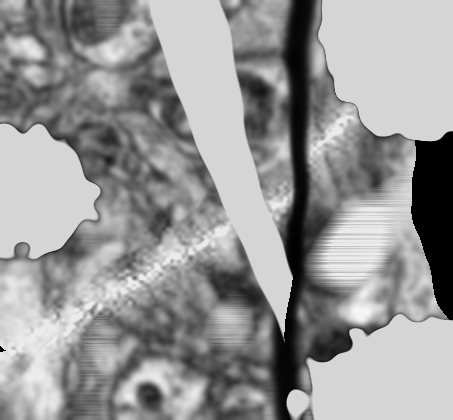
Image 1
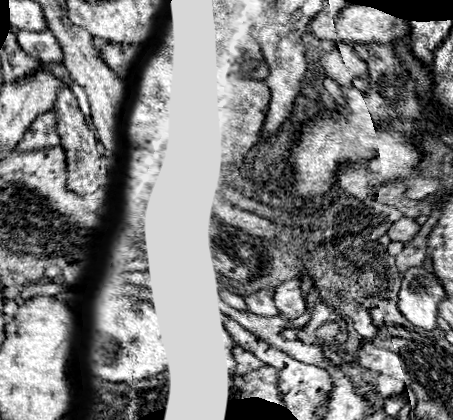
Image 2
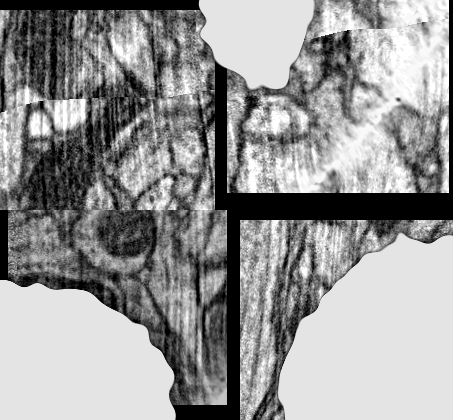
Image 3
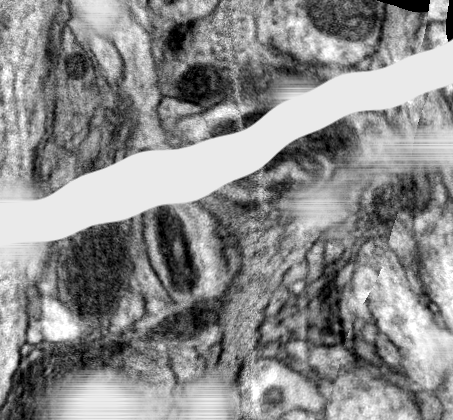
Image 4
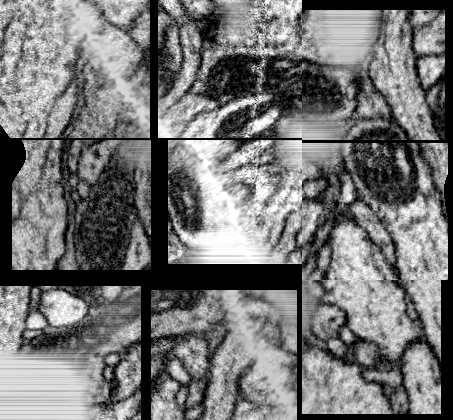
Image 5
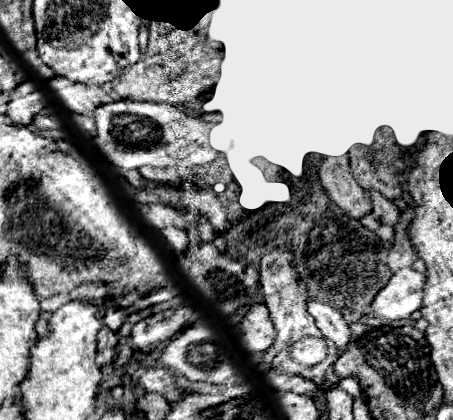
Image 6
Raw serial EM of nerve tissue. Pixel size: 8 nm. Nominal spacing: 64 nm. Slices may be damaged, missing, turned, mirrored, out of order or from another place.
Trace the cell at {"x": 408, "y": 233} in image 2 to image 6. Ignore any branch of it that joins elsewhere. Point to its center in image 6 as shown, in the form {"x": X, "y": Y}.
{"x": 384, "y": 211}

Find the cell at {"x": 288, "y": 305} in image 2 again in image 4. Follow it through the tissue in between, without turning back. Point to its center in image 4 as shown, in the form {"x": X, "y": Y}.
{"x": 188, "y": 366}

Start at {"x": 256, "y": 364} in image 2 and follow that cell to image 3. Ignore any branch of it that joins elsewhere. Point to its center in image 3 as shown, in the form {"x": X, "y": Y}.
{"x": 184, "y": 190}

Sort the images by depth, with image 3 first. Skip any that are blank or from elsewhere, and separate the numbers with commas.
3, 5, 4, 1, 6, 2

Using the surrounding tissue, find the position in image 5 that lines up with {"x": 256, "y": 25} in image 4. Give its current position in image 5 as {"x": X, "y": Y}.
{"x": 290, "y": 24}

